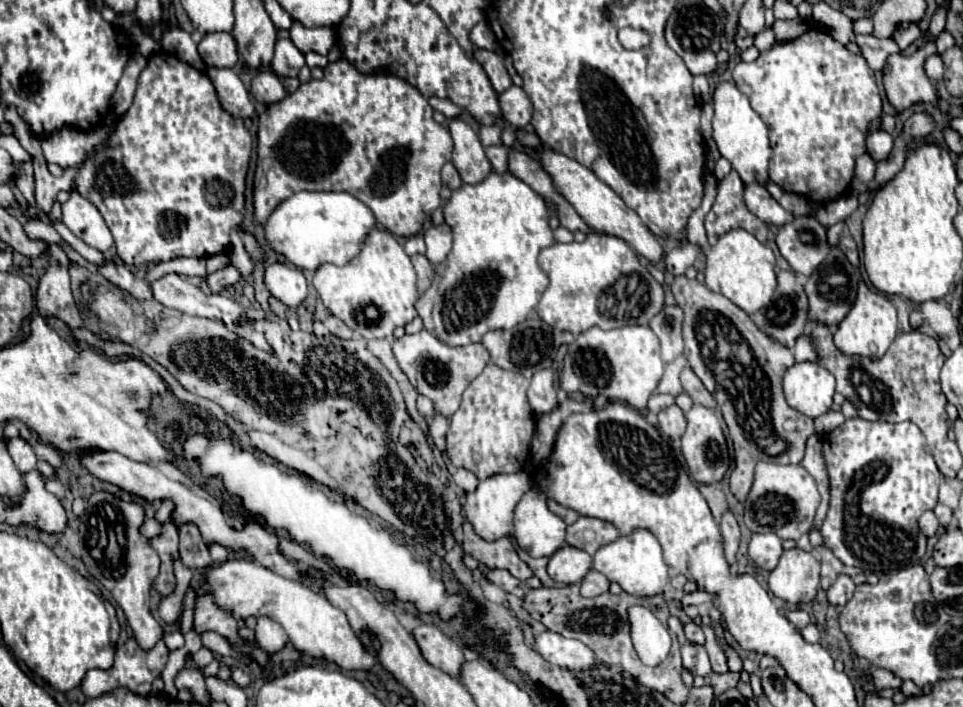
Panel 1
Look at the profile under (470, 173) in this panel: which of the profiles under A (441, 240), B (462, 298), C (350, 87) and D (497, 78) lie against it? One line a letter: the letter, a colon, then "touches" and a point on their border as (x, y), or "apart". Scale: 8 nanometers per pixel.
A: apart
B: touches (479, 181)
C: touches (452, 141)
D: apart

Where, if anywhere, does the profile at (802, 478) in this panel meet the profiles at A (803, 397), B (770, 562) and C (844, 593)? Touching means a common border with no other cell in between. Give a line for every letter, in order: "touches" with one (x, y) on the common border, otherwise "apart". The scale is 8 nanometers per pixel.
A: apart
B: touches (767, 532)
C: apart

